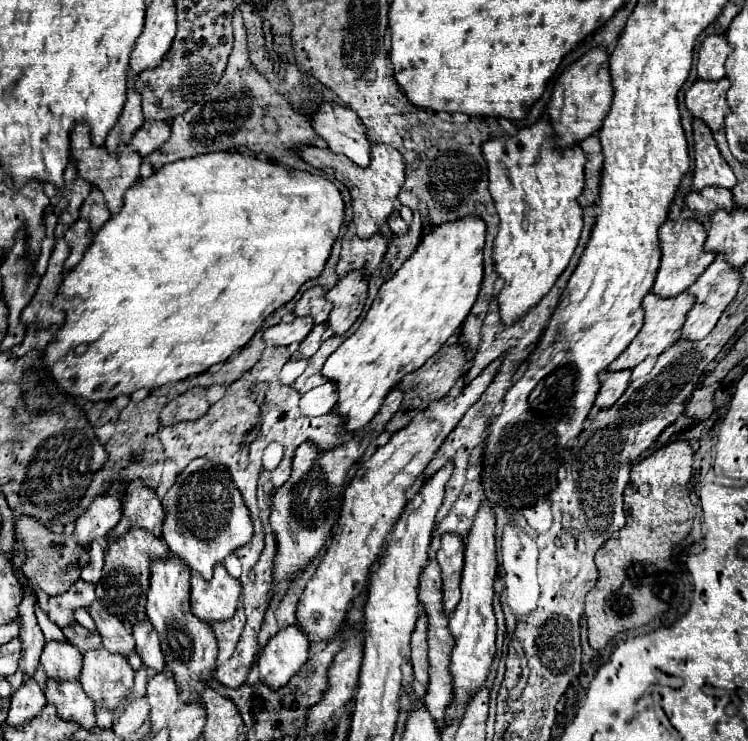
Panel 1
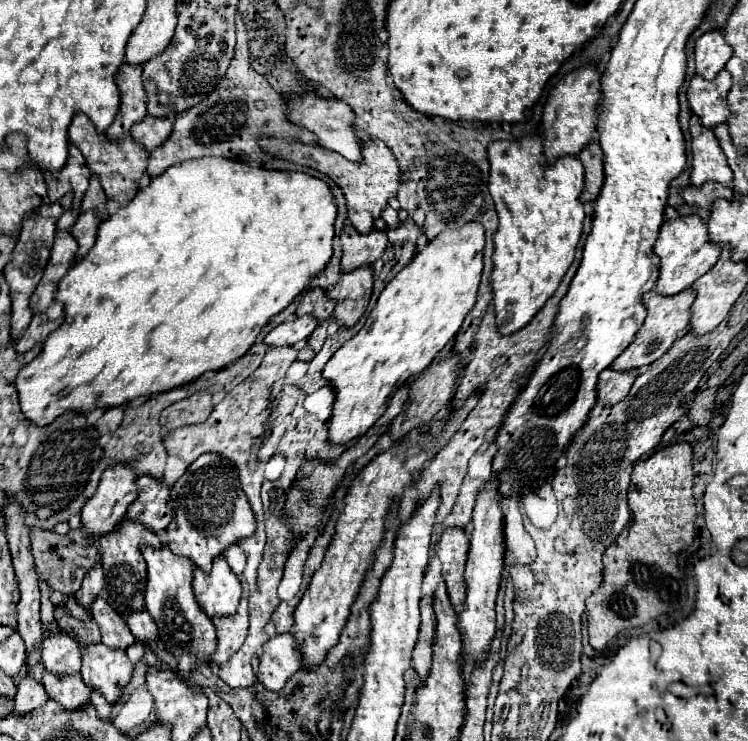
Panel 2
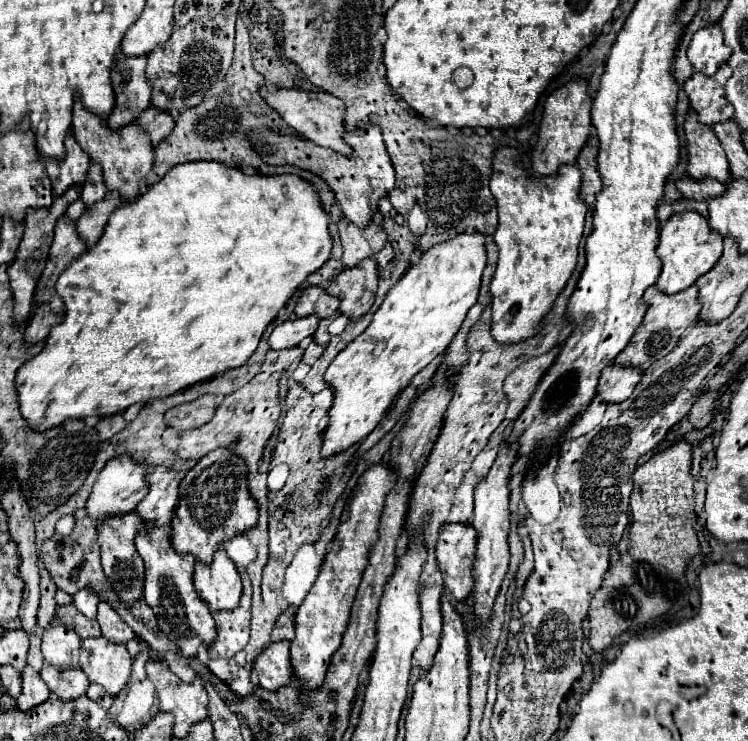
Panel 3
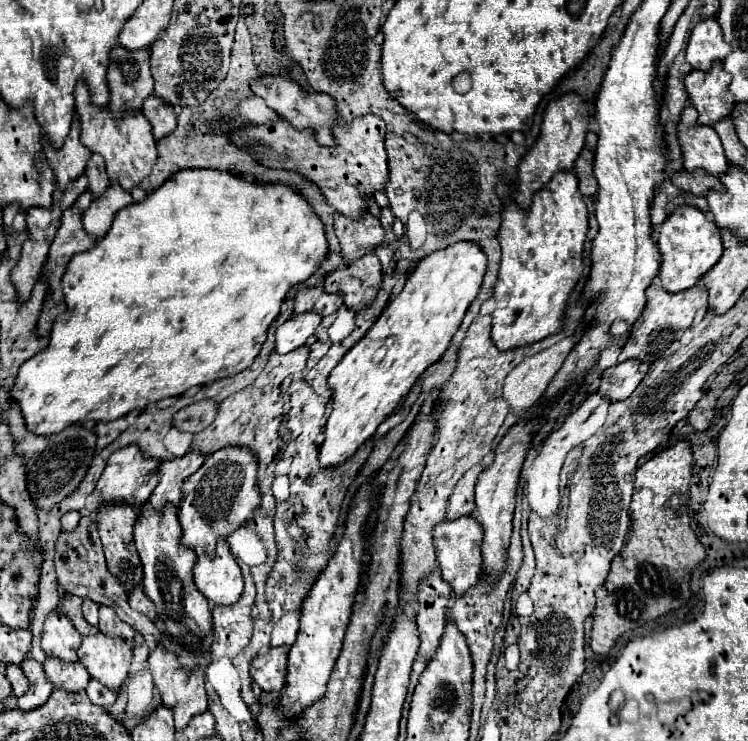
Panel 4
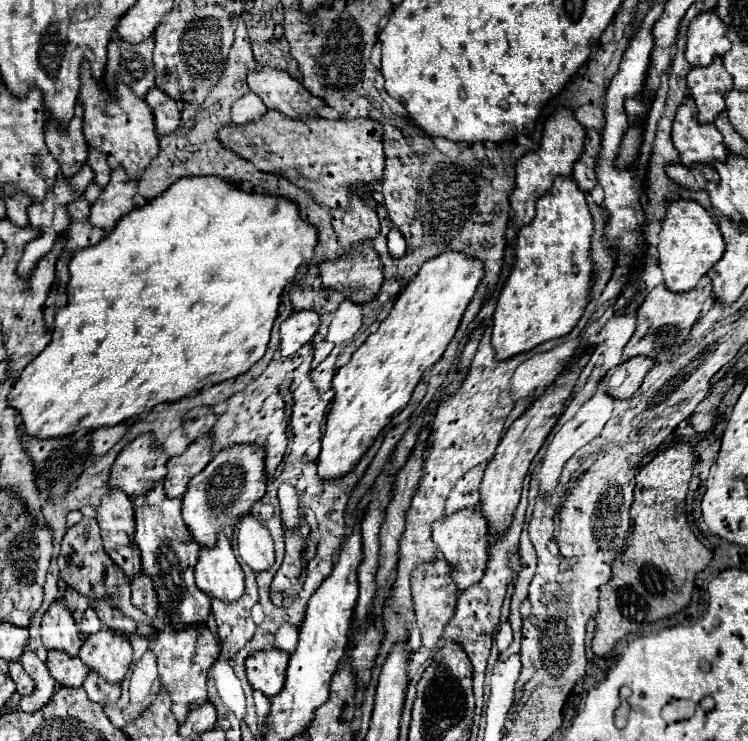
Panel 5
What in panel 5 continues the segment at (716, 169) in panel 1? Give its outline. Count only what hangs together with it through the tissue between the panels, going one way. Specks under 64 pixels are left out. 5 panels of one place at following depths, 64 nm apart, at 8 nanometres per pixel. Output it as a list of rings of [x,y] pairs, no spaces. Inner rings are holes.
[[[690,96],[678,106],[672,126],[672,142],[684,166],[692,166],[696,162],[714,164],[728,158],[722,134],[712,122],[700,124],[696,120],[696,104]]]

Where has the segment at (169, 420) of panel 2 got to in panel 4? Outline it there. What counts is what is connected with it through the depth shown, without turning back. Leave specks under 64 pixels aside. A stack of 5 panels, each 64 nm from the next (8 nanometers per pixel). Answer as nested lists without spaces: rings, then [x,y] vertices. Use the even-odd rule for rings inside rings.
[[[200,400],[196,404],[190,404],[188,408],[182,408],[174,416],[174,426],[182,432],[198,434],[204,428],[208,428],[218,414],[218,404],[214,400]]]

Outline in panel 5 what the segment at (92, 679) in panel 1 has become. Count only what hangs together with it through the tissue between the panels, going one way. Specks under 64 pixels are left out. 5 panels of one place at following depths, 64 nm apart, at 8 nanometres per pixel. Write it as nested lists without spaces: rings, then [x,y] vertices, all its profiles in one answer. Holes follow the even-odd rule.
[[[100,628],[96,634],[90,634],[84,640],[78,656],[104,680],[110,684],[120,684],[132,662],[130,638],[116,630]]]

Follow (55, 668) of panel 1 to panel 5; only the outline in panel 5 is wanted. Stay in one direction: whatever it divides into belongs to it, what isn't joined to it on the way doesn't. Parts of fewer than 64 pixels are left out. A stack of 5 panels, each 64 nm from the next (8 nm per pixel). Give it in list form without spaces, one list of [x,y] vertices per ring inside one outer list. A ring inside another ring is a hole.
[[[56,600],[48,612],[44,614],[44,628],[42,628],[42,642],[46,650],[62,650],[70,656],[76,656],[82,640],[80,630],[72,618],[72,610],[64,604],[64,600]]]

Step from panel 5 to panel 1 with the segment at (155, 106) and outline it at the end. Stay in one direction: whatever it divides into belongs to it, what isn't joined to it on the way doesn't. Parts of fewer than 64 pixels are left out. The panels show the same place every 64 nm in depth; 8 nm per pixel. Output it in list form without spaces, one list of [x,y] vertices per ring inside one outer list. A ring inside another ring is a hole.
[[[146,120],[132,136],[130,148],[136,148],[142,156],[154,152],[160,144],[170,138],[170,124],[166,120]]]

